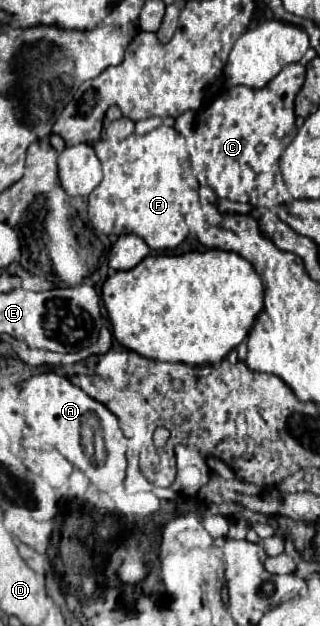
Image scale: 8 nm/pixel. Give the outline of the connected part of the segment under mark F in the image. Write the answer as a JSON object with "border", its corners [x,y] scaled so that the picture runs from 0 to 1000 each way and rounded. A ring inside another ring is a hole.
{"border":[[[503,200],[447,219],[409,216],[384,225],[322,222],[297,232],[297,241],[322,260],[328,276],[309,299],[284,305],[284,312],[272,315],[272,324],[278,324],[272,337],[278,337],[278,350],[291,363],[322,375],[416,372],[497,404],[566,391],[591,372],[572,347],[591,337],[603,337],[603,331],[616,327],[616,302],[622,302],[609,280],[578,270],[578,254],[584,254],[578,222],[541,203]]]}

